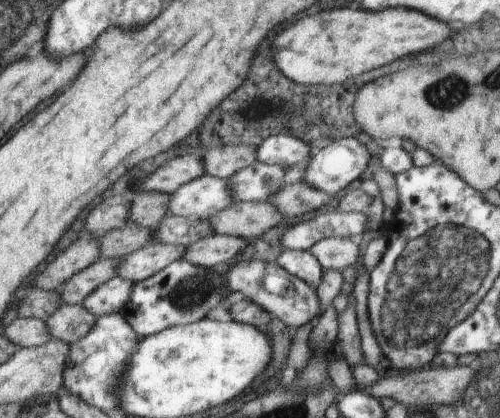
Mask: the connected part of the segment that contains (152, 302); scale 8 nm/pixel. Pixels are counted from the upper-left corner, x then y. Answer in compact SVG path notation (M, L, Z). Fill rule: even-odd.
M184 259L173 261L161 272L134 285L122 315L140 339L171 326L189 325L205 319L208 312L226 297L224 289L227 287L221 268L194 265Z

